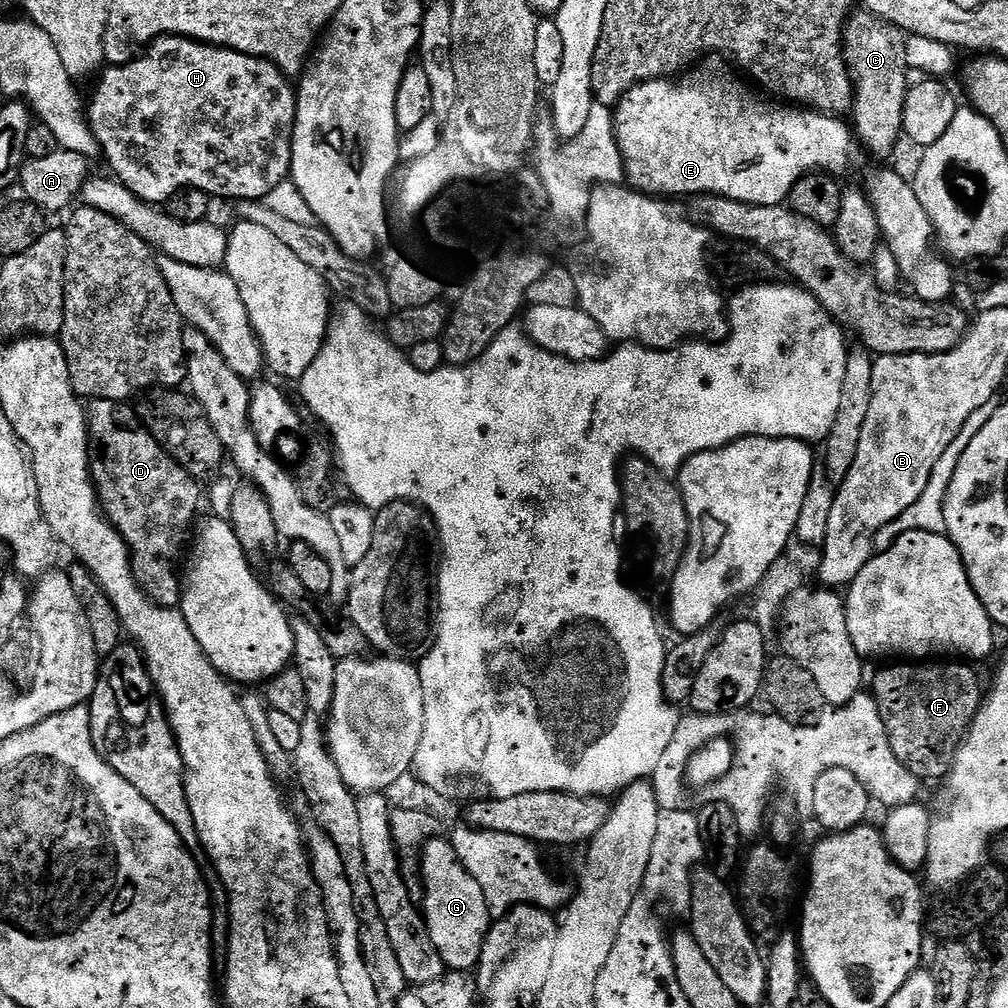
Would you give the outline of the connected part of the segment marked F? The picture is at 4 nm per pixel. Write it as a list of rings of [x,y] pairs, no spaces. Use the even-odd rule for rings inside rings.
[[[896,662],[893,668],[884,668],[870,680],[870,695],[876,700],[890,738],[890,750],[921,781],[943,781],[952,769],[956,751],[968,735],[968,727],[974,722],[982,703],[980,680],[968,662]]]

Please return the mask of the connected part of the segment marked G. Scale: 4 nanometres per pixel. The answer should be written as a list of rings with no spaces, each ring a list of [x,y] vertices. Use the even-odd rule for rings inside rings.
[[[448,838],[431,839],[424,845],[422,851],[422,871],[424,874],[422,915],[428,927],[430,942],[434,942],[445,969],[453,972],[468,972],[475,969],[480,962],[482,946],[488,937],[488,929],[494,923],[494,917],[488,910],[486,894],[482,894],[482,886],[478,886],[478,882],[474,882],[474,878],[462,866],[452,841]]]

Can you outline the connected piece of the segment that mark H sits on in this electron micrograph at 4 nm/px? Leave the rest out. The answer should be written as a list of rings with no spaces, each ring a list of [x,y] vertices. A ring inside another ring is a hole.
[[[161,36],[159,40],[152,41],[147,51],[129,60],[127,64],[105,67],[100,78],[100,85],[97,86],[92,101],[88,100],[86,104],[88,122],[100,143],[103,158],[108,159],[108,164],[112,167],[111,175],[147,204],[163,205],[183,188],[197,188],[213,198],[225,196],[228,200],[236,200],[235,202],[260,202],[270,194],[270,190],[274,190],[274,186],[289,179],[298,92],[293,81],[272,61],[229,48],[217,48],[214,44],[201,44],[199,40],[189,40],[187,36]]]

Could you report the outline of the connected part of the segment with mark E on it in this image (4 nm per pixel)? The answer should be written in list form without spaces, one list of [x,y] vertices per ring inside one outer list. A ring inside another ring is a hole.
[[[708,58],[699,66],[685,71],[679,78],[648,80],[644,84],[631,88],[614,108],[616,145],[620,148],[620,156],[624,159],[627,183],[633,189],[645,194],[651,194],[656,198],[672,198],[668,196],[688,196],[687,198],[724,196],[726,199],[734,199],[738,202],[753,204],[754,206],[774,207],[776,205],[783,205],[787,201],[789,194],[791,194],[792,187],[808,173],[827,172],[829,174],[841,174],[840,172],[846,171],[851,166],[854,132],[845,121],[845,125],[840,121],[843,119],[823,112],[801,110],[799,107],[789,106],[787,103],[777,102],[772,98],[765,98],[751,83],[748,83],[748,85],[743,84],[743,82],[748,83],[741,79],[737,69],[731,63],[725,62],[720,58]]]

